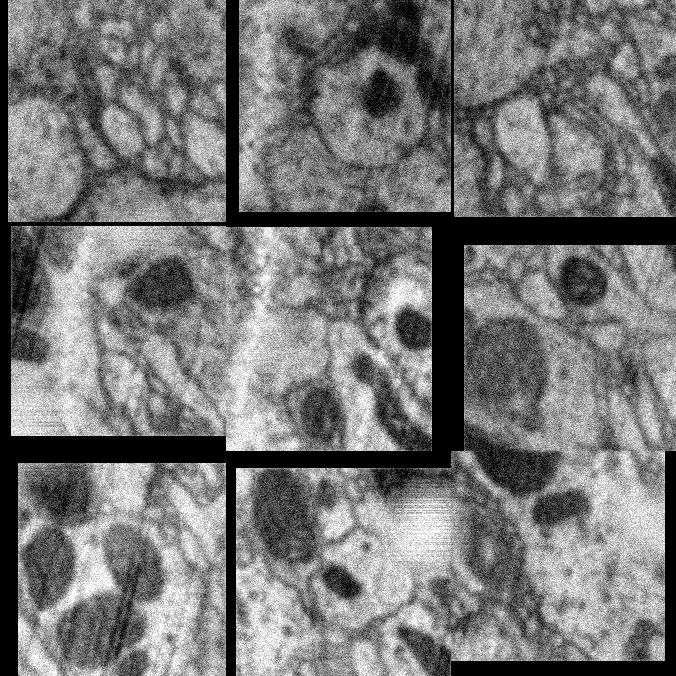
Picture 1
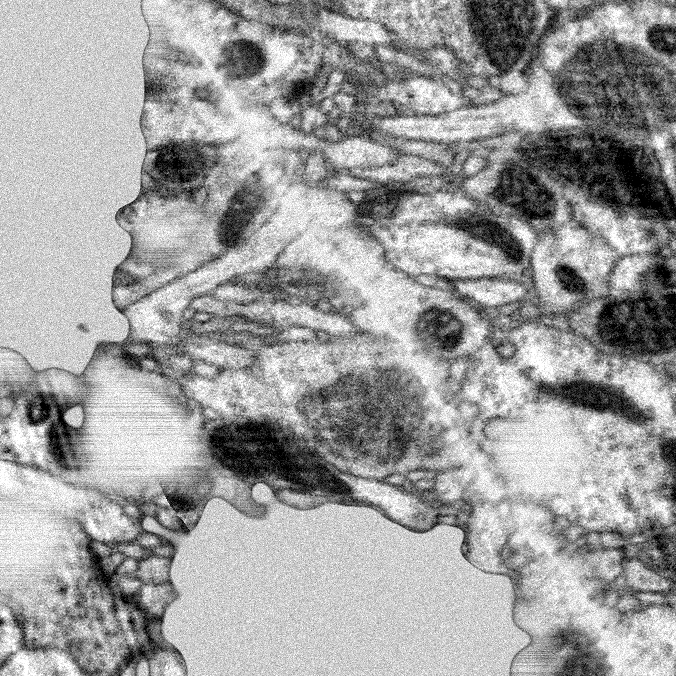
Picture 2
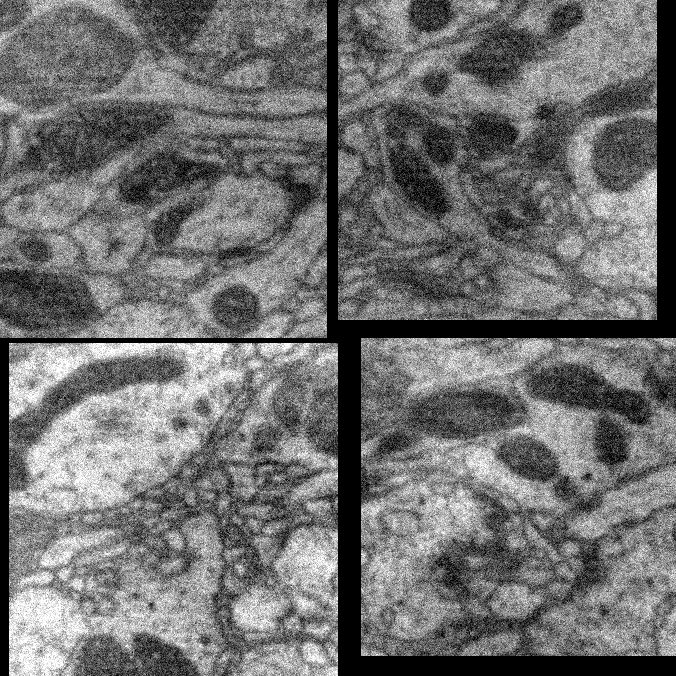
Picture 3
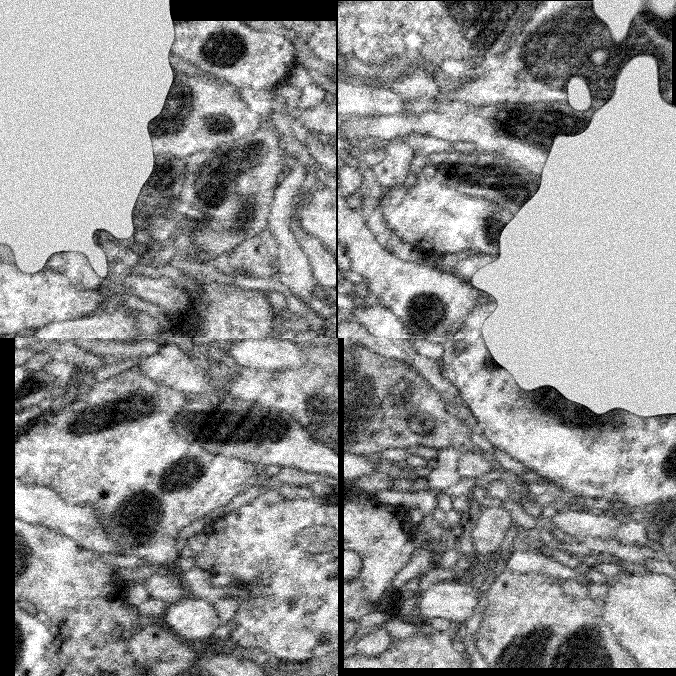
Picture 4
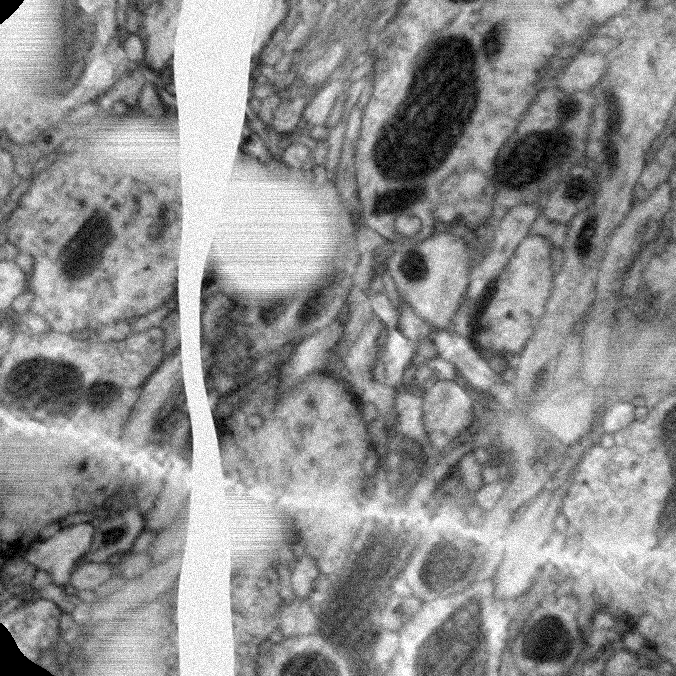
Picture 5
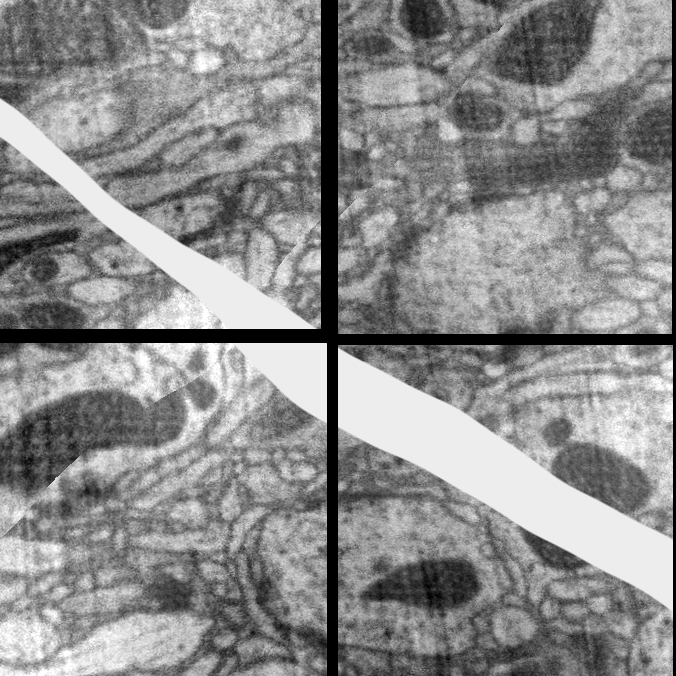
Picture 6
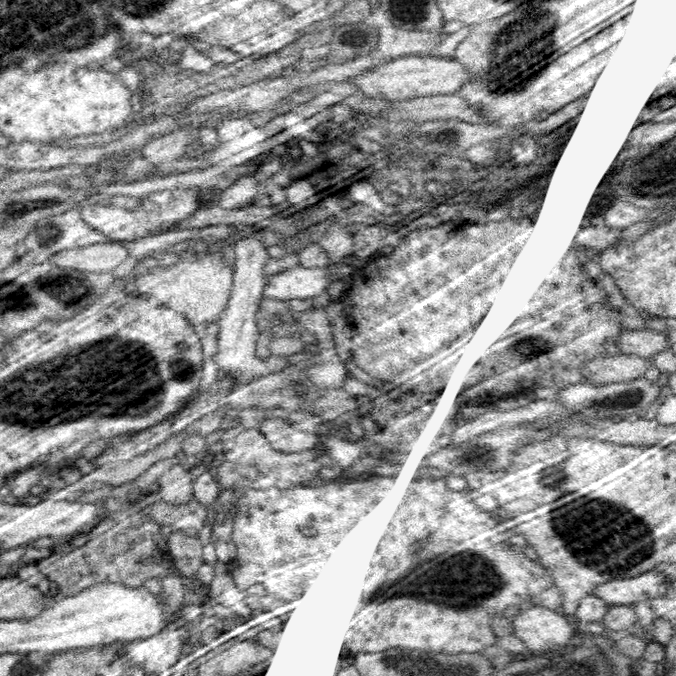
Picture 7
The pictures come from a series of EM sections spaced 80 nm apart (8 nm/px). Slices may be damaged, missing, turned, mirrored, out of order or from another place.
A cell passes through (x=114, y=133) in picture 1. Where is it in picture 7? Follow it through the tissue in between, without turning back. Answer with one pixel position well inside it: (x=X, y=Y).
(x=540, y=629)

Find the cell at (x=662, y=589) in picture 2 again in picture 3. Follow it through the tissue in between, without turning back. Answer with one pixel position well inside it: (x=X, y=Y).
(x=64, y=551)

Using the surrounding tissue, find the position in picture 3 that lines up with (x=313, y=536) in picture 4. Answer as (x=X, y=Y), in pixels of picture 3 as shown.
(x=399, y=517)

